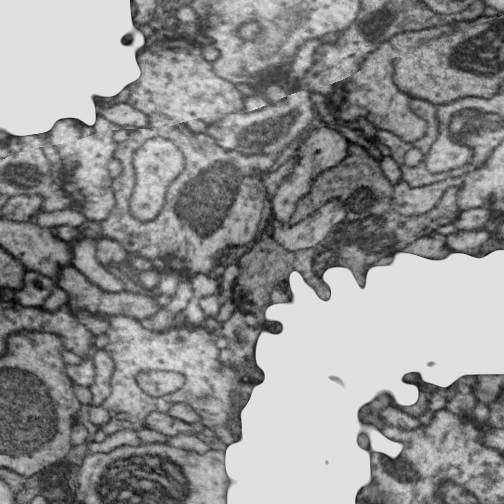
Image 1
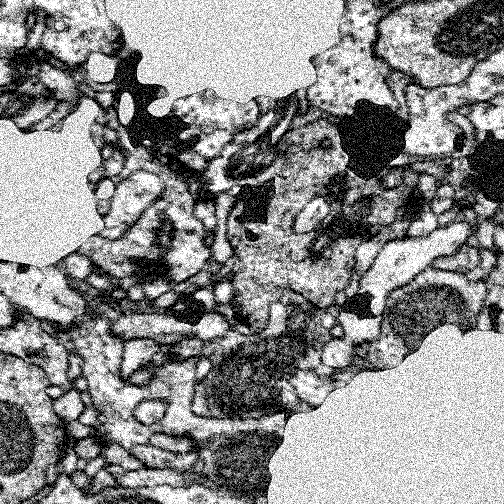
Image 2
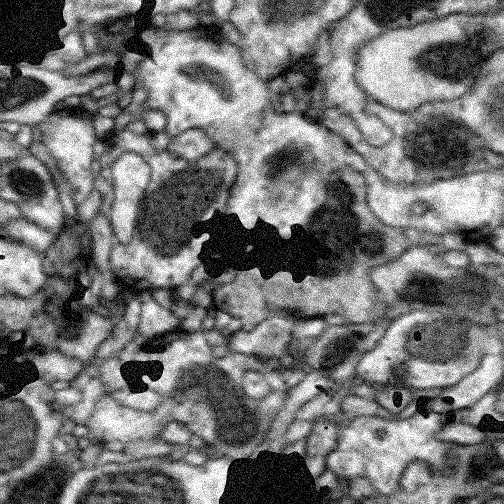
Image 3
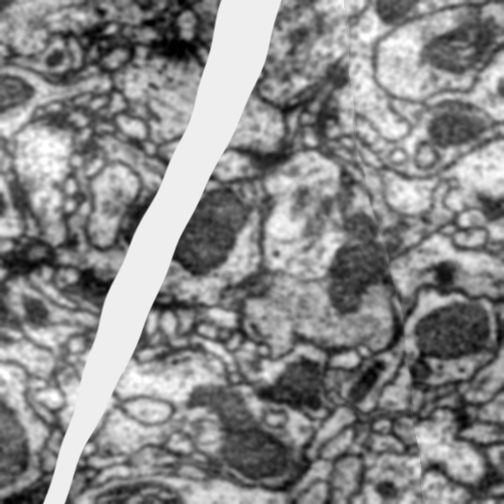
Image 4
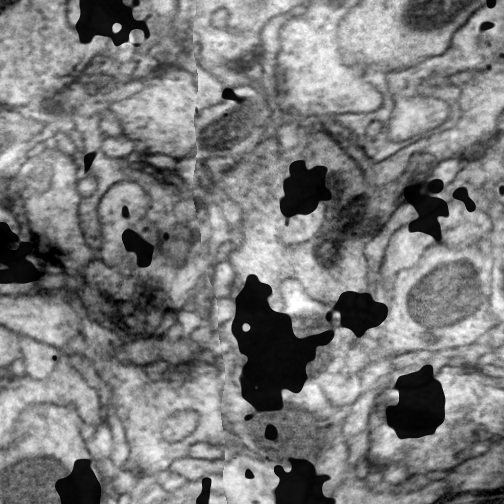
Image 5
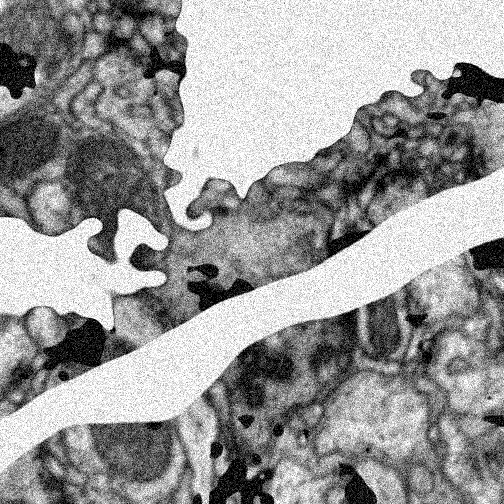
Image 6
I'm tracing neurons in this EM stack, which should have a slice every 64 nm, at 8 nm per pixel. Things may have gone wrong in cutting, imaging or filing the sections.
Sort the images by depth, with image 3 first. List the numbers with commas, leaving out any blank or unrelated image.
3, 4, 1, 5, 2, 6

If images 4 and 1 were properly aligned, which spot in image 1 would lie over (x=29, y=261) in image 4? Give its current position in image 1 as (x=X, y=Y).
(x=73, y=237)

